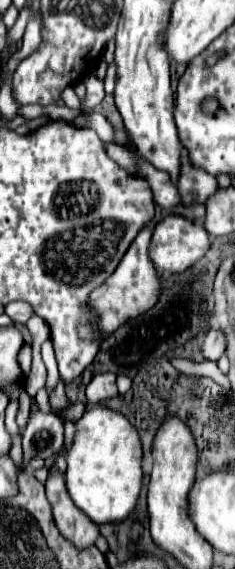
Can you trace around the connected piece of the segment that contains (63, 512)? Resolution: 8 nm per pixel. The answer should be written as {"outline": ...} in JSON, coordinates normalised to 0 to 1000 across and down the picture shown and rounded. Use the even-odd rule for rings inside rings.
{"outline":[[[213,828],[204,845],[196,845],[196,873],[221,888],[221,902],[230,902],[230,919],[247,926],[247,933],[340,968],[383,965],[409,947],[426,944],[417,923],[391,919],[391,912],[374,912],[374,905],[357,905],[357,898],[340,898],[272,852],[272,838],[247,828]]]}

